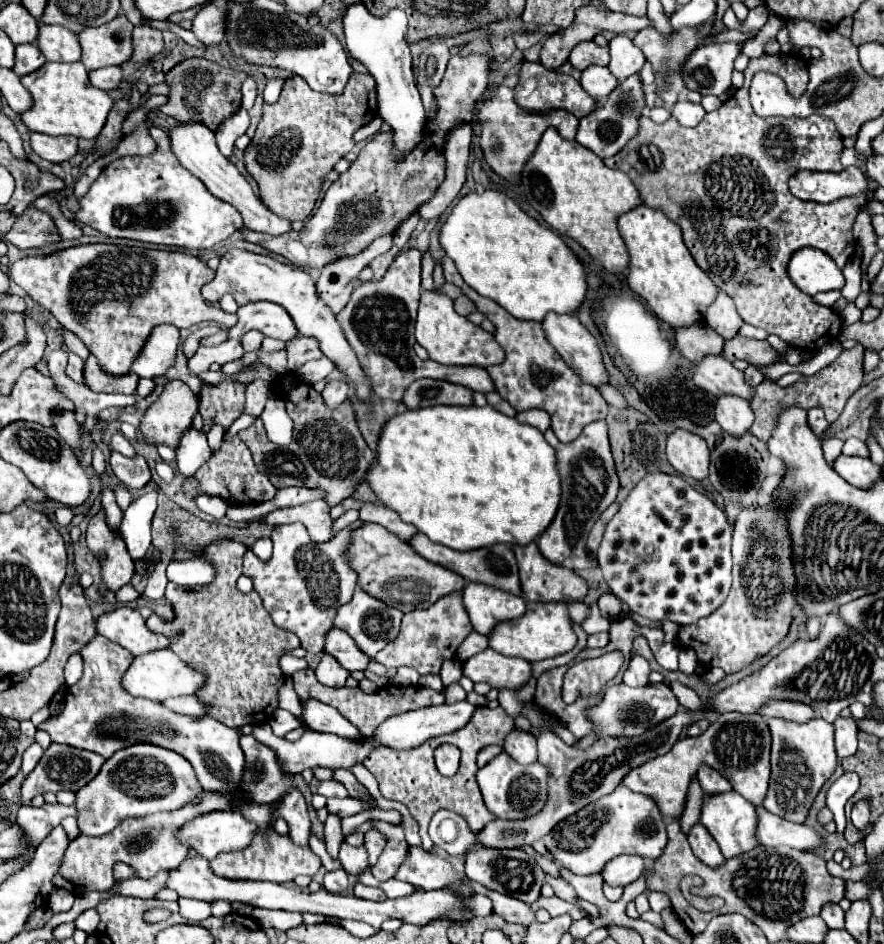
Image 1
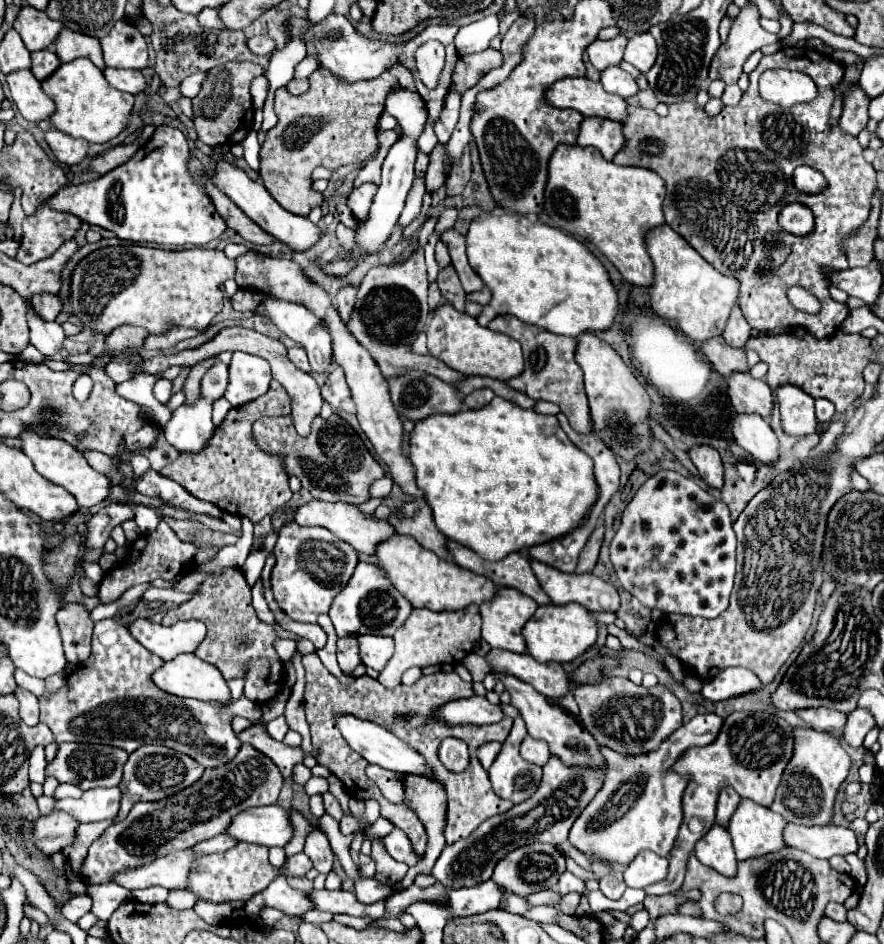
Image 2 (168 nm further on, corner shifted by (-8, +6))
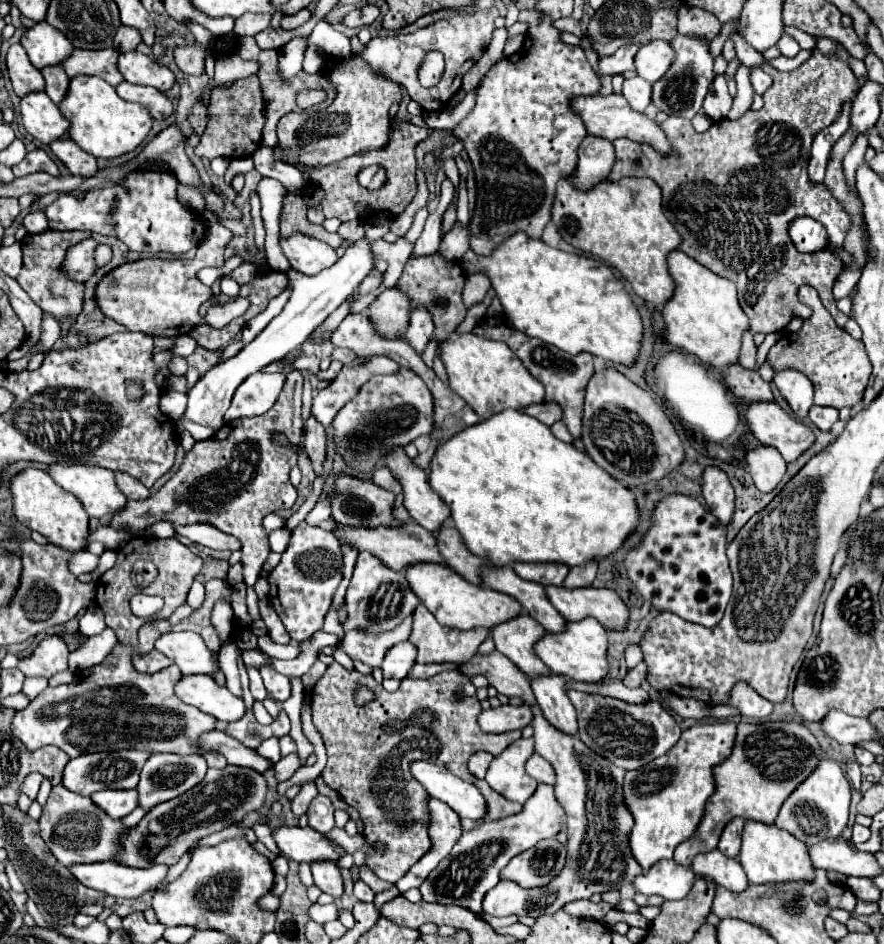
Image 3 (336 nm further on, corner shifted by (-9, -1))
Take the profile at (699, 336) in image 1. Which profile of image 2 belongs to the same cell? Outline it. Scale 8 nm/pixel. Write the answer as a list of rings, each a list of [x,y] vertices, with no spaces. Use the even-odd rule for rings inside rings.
[[[721,335],[717,339],[707,339],[699,347],[701,347],[701,353],[707,357],[707,361],[713,365],[713,369],[723,377],[733,371],[747,371],[745,351],[725,343]]]

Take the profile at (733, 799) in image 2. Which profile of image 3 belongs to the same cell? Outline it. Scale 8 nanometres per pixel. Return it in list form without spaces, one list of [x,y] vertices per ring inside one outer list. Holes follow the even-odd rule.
[[[734,818],[722,832],[718,850],[722,854],[726,854],[728,858],[738,858],[738,850],[740,850],[740,844],[742,844],[742,828],[744,828],[744,820]]]

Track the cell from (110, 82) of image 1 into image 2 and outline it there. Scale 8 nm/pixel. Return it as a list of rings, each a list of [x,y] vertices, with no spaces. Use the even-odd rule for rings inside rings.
[[[105,69],[103,71],[107,83],[115,89],[121,89],[125,93],[131,93],[131,95],[137,95],[141,93],[147,83],[145,83],[145,77],[141,71],[133,71],[133,69]]]

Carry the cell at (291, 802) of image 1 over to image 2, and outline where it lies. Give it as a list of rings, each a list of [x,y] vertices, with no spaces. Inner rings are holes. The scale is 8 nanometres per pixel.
[[[315,827],[309,831],[307,839],[305,839],[305,855],[313,861],[313,867],[319,871],[319,873],[329,873],[331,871],[331,865],[333,865],[333,851],[329,847],[329,841],[327,837]]]

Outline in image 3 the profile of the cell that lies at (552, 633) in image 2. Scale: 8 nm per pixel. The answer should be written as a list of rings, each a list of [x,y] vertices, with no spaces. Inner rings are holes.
[[[584,618],[582,622],[568,622],[566,632],[562,634],[546,634],[534,646],[538,658],[554,672],[572,680],[582,682],[600,682],[608,674],[608,638],[606,630],[598,620]]]

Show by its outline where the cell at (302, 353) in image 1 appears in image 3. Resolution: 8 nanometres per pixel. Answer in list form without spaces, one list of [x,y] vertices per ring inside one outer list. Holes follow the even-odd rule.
[[[298,370],[290,372],[286,376],[284,388],[276,400],[276,404],[262,416],[254,418],[238,418],[232,422],[226,422],[214,438],[208,438],[204,442],[196,442],[194,450],[186,454],[180,470],[148,500],[130,500],[126,508],[112,518],[112,528],[116,530],[128,530],[132,534],[138,534],[140,530],[156,524],[156,522],[170,522],[170,524],[212,524],[214,528],[236,536],[242,542],[242,576],[246,586],[254,586],[262,564],[270,552],[268,536],[262,530],[262,518],[270,512],[288,510],[296,502],[296,488],[290,484],[290,468],[296,464],[296,446],[300,444],[302,436],[302,374]],[[280,432],[286,436],[288,442],[274,442],[272,434]]]

